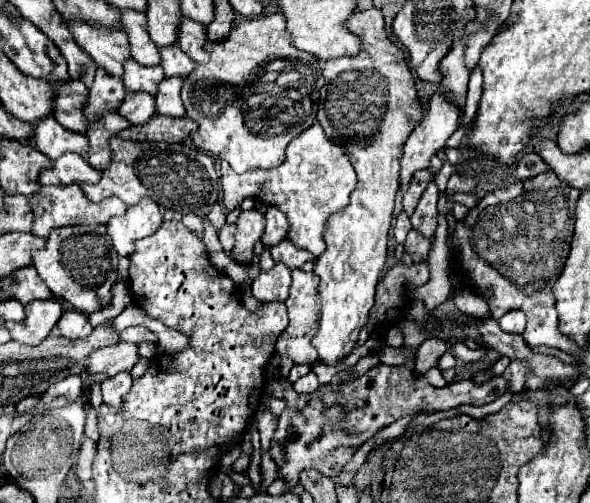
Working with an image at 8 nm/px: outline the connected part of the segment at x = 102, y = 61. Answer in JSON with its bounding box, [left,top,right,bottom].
[67,21,131,77]

